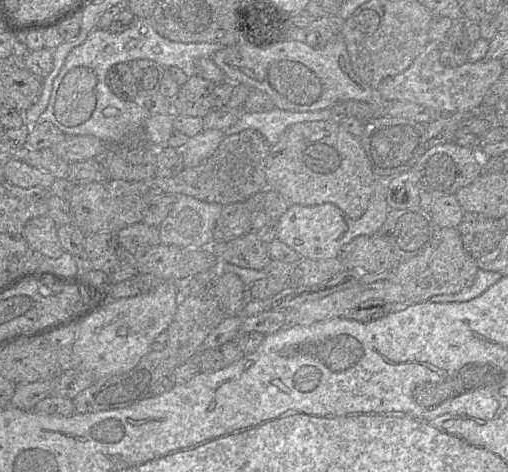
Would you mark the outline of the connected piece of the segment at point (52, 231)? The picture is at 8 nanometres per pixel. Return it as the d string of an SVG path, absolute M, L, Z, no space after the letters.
M48 214L38 216L25 224L23 237L30 249L46 257L58 258L65 252L58 238L58 227Z

